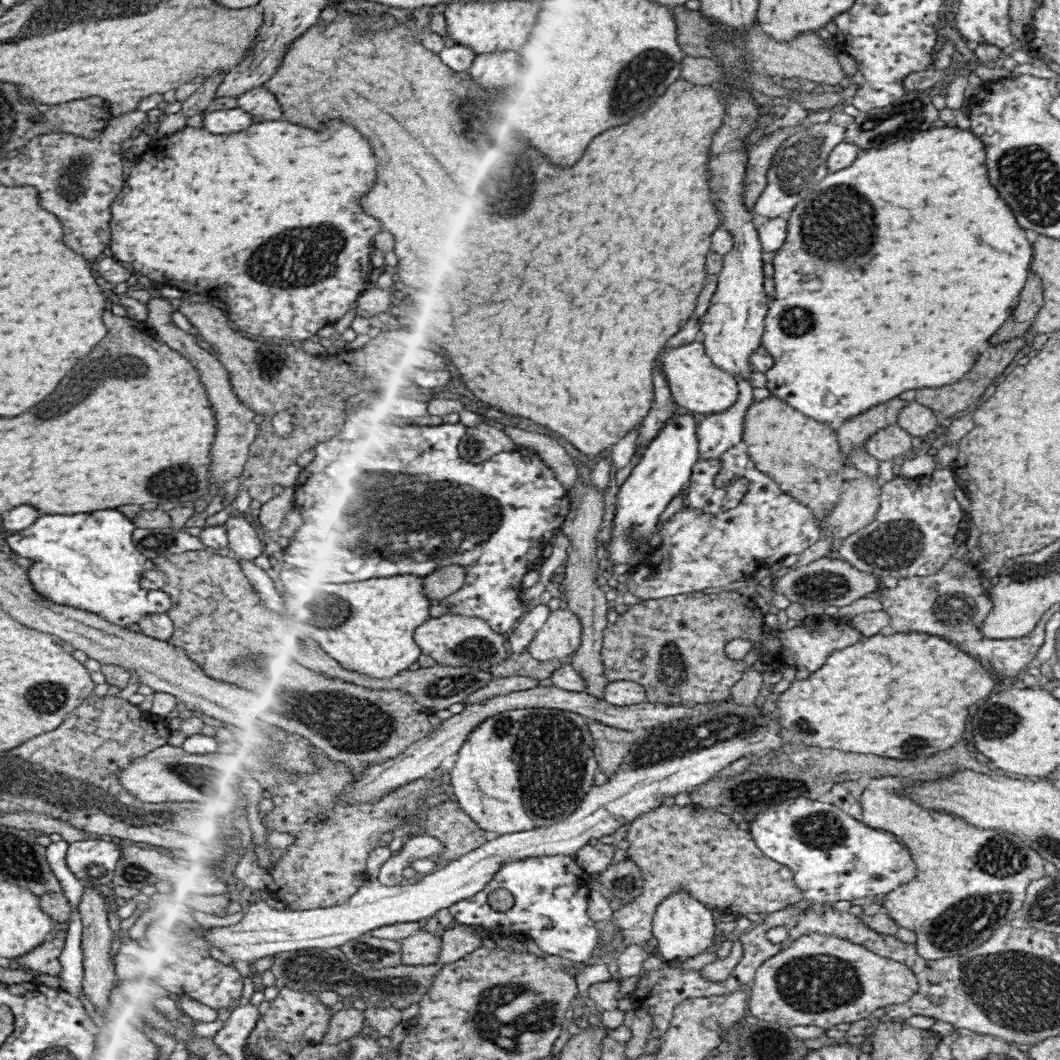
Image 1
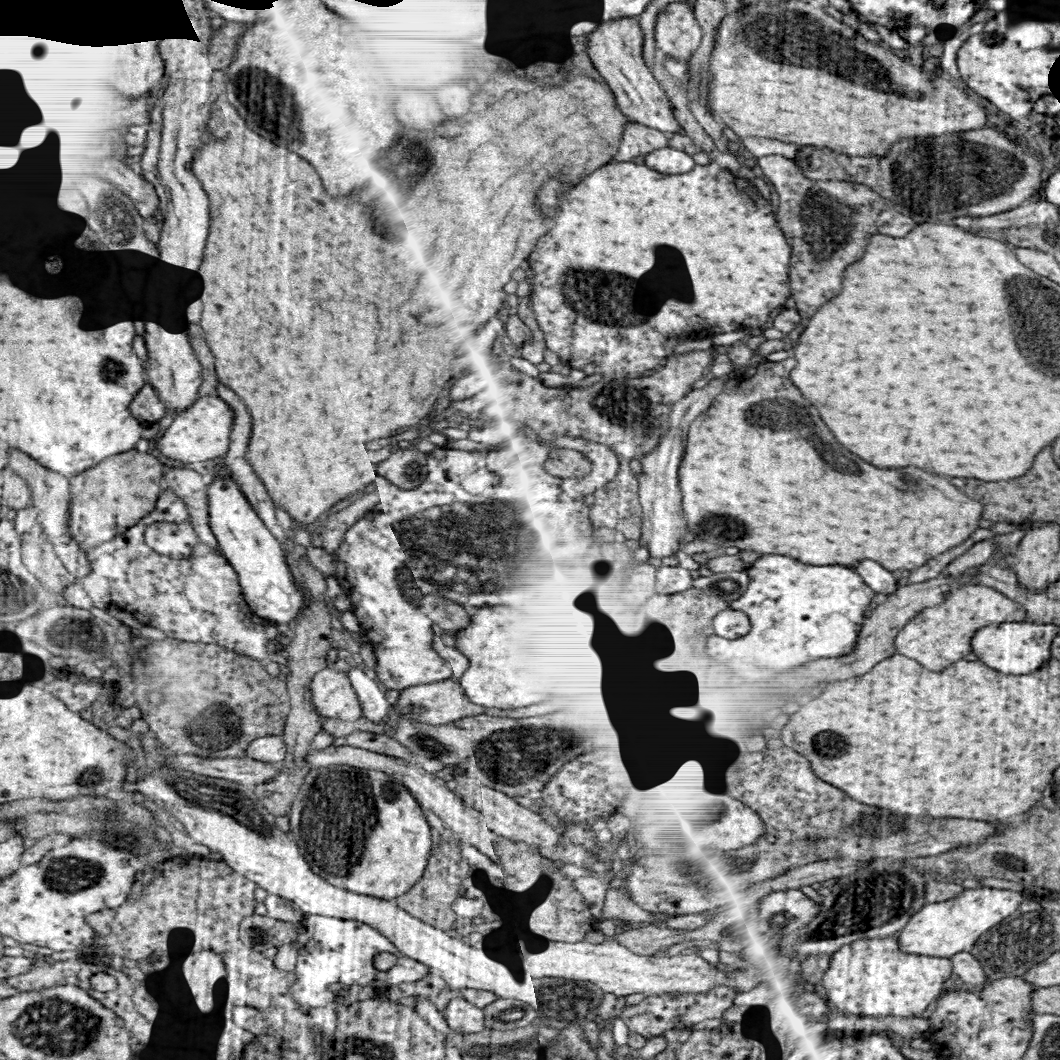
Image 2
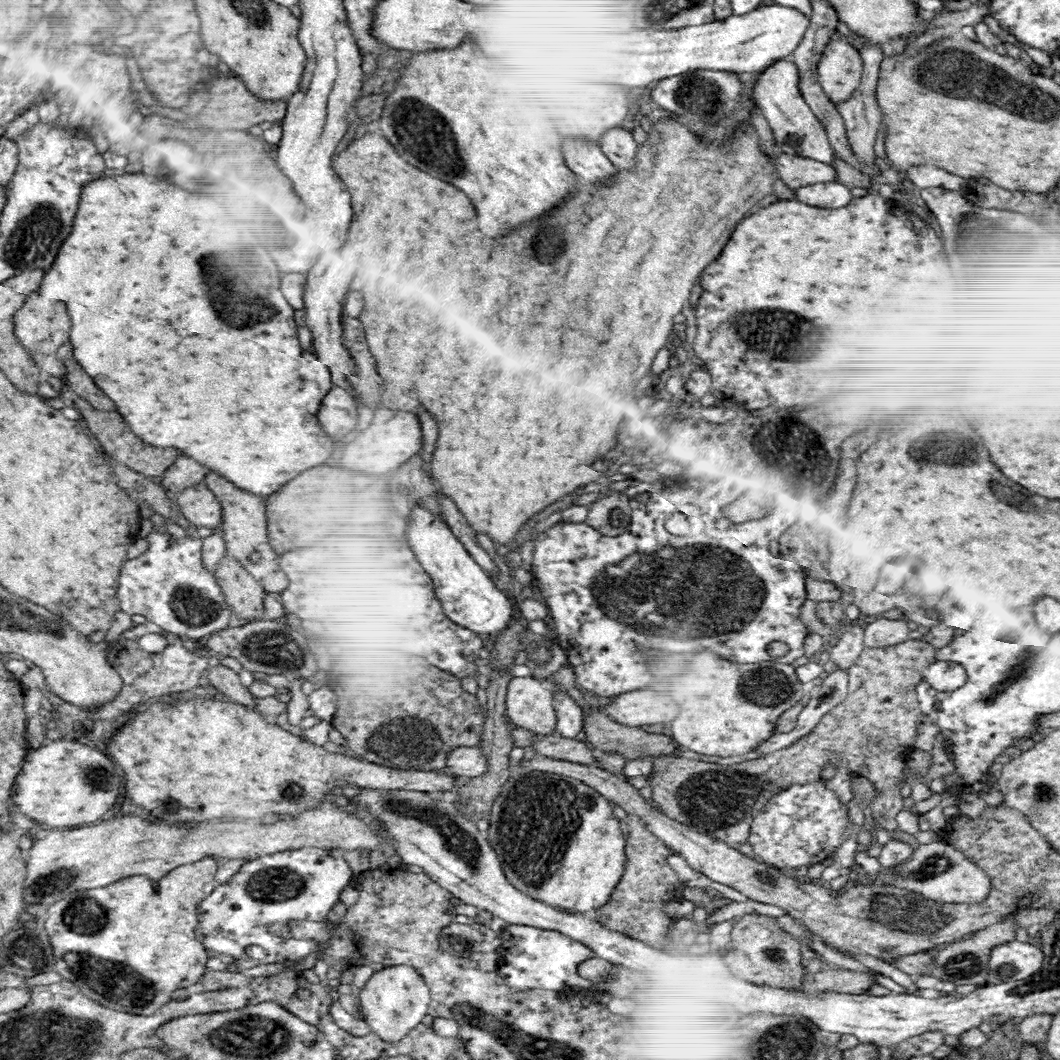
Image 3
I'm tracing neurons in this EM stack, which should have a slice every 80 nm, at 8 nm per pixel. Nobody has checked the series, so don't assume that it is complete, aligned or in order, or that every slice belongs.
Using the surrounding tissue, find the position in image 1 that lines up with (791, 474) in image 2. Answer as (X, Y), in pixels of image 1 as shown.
(98, 427)

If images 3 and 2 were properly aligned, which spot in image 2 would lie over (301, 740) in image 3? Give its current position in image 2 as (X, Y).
(106, 728)

